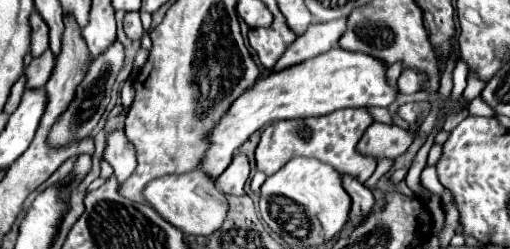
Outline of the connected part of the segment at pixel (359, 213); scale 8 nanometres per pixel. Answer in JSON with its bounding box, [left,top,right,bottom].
[342,175,376,225]

